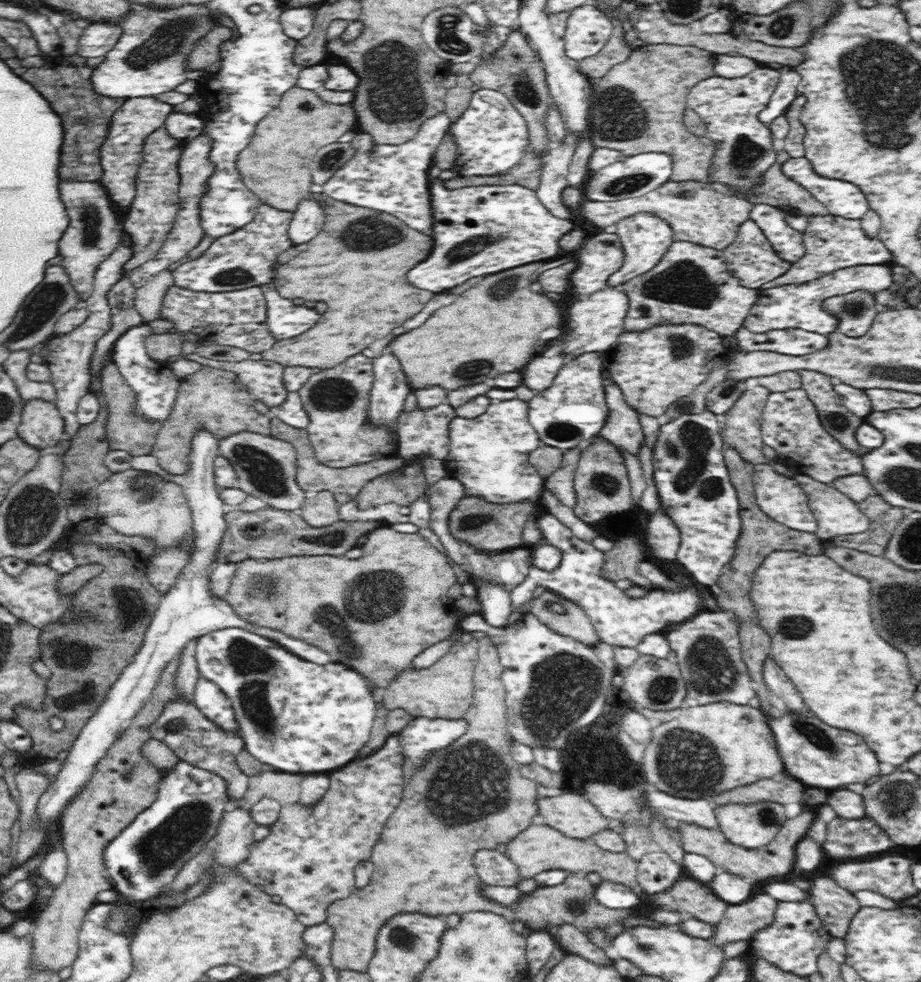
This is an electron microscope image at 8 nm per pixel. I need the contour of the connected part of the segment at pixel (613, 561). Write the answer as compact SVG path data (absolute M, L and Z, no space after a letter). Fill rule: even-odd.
M629 533L629 535L621 536L614 546L612 550L605 552L605 577L612 582L629 578L634 585L651 587L651 583L637 572L637 563L645 558L643 540L640 540L635 533Z

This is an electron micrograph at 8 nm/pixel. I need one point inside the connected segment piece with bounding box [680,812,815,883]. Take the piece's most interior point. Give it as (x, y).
(776, 858)

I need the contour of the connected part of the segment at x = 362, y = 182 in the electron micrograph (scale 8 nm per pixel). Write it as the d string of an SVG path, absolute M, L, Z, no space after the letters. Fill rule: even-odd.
M445 113L438 114L424 121L412 140L401 145L384 145L374 143L373 136L360 130L356 124L352 130L336 140L350 143L354 149L354 156L346 164L342 164L342 168L338 168L332 178L328 178L321 185L319 192L323 196L354 206L373 208L379 212L384 210L406 222L410 228L416 228L431 236L433 210L428 185L431 179L428 173L434 166L433 158L437 146L442 142L448 128L450 128L450 117Z

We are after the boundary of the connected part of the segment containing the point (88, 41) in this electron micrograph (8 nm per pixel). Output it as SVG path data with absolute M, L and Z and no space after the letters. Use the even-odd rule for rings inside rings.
M89 22L81 32L76 55L83 61L87 58L105 56L114 48L121 37L123 28L120 23L96 24Z

